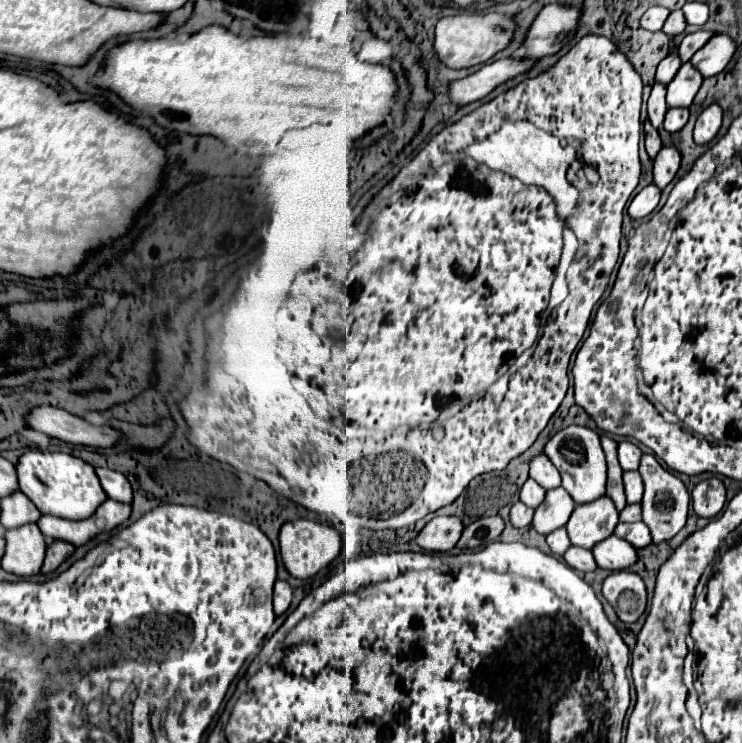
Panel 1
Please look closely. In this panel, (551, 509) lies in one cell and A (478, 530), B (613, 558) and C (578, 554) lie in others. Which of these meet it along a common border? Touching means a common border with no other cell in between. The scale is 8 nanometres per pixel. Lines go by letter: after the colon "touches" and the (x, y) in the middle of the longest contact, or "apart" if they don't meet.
A: apart
B: apart
C: apart

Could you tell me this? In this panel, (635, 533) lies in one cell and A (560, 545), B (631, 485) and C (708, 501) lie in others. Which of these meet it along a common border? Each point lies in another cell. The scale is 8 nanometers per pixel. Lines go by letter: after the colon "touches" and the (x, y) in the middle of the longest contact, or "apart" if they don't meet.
A: apart
B: apart
C: apart

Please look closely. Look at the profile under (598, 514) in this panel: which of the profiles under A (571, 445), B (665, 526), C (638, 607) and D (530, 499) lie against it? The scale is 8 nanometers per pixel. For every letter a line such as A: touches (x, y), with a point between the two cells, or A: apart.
A: touches (591, 501)
B: apart
C: apart
D: apart

